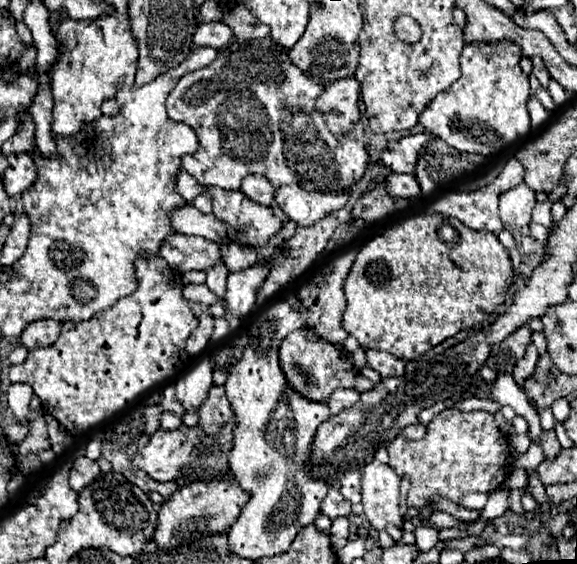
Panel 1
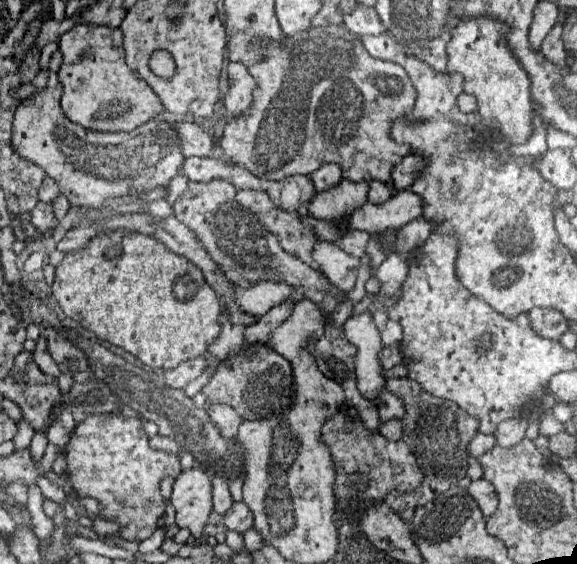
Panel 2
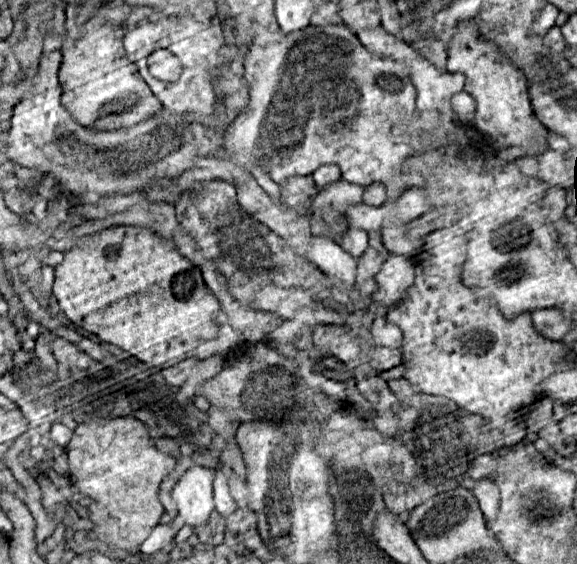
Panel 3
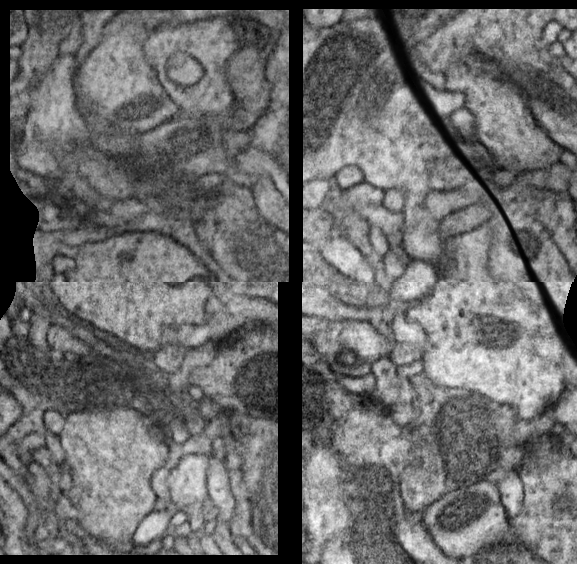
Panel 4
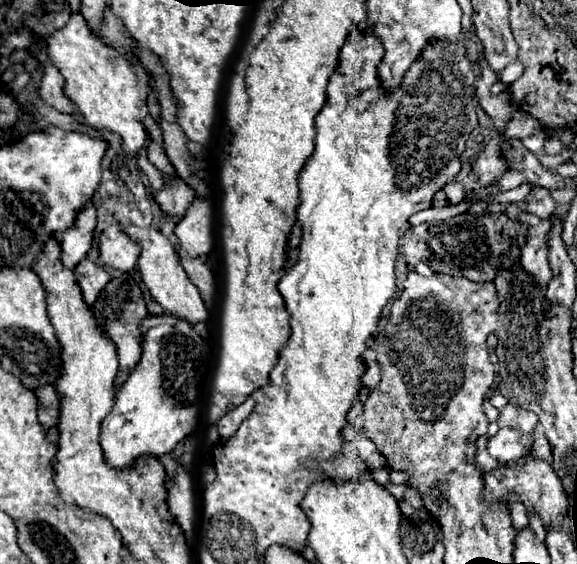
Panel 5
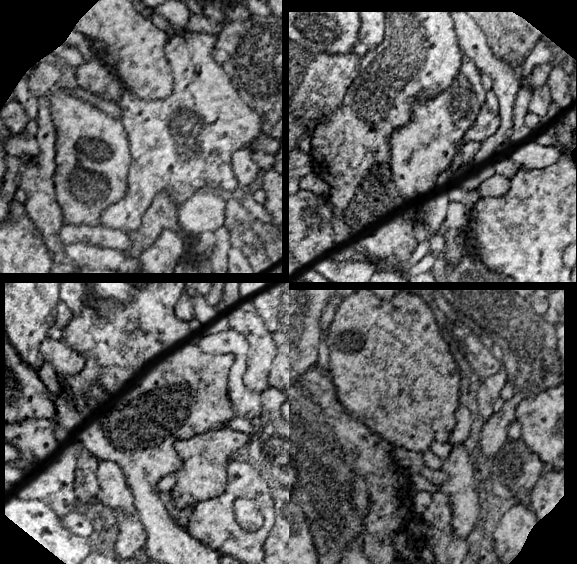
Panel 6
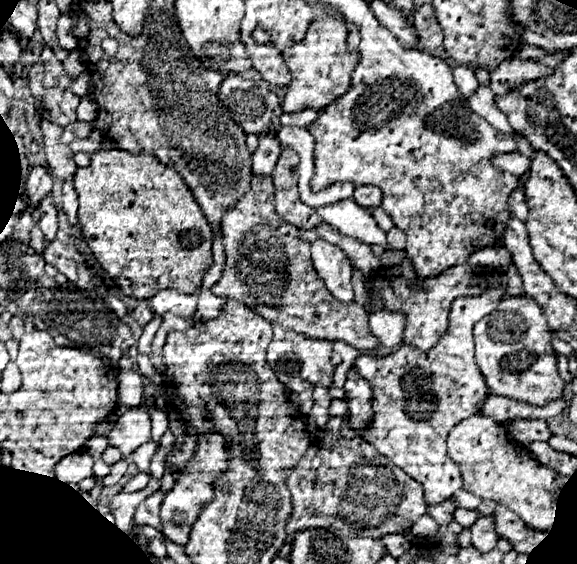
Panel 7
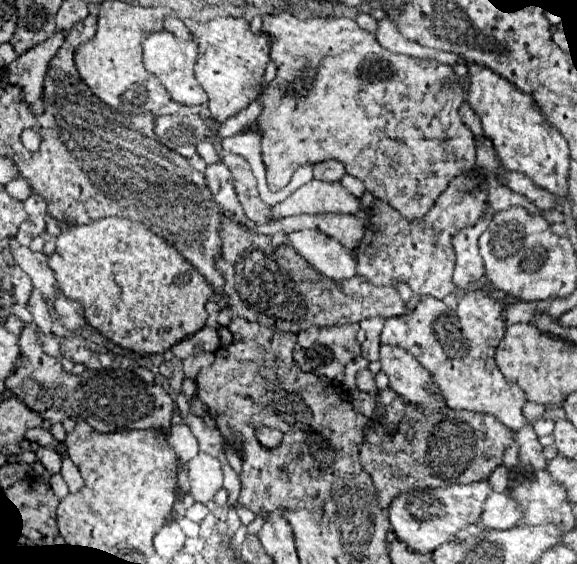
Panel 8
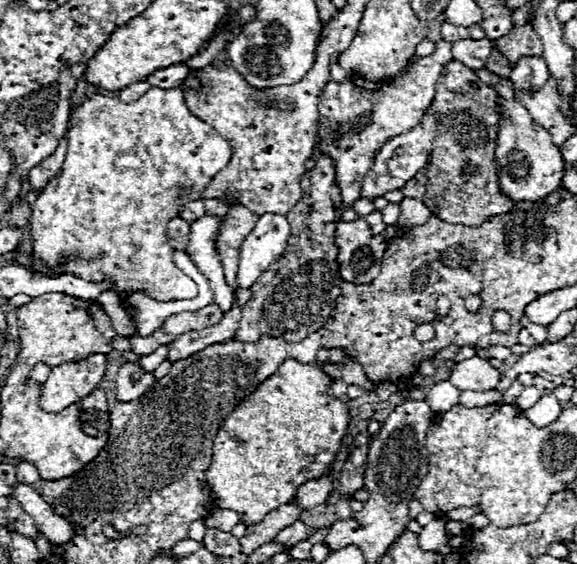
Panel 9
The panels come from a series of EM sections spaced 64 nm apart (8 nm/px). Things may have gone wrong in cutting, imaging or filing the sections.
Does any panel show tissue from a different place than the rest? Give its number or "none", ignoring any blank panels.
5

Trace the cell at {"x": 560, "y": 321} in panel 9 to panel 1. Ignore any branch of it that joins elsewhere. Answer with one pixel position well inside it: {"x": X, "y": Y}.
{"x": 335, "y": 506}

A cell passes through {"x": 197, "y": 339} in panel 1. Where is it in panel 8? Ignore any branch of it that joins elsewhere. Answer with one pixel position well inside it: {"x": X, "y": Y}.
{"x": 408, "y": 377}

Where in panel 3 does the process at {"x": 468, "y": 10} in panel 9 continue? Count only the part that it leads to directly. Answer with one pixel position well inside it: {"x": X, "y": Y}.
{"x": 574, "y": 426}

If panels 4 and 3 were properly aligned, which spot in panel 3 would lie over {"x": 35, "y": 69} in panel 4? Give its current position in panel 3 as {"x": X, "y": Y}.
{"x": 20, "y": 63}

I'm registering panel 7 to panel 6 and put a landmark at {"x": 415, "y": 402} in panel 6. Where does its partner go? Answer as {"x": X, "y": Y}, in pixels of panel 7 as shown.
{"x": 114, "y": 200}

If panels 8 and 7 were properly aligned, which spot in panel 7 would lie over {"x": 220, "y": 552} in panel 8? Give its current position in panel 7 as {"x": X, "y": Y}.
{"x": 118, "y": 502}

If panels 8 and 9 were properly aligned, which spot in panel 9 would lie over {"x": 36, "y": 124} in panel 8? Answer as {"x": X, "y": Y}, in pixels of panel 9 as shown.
{"x": 116, "y": 525}

